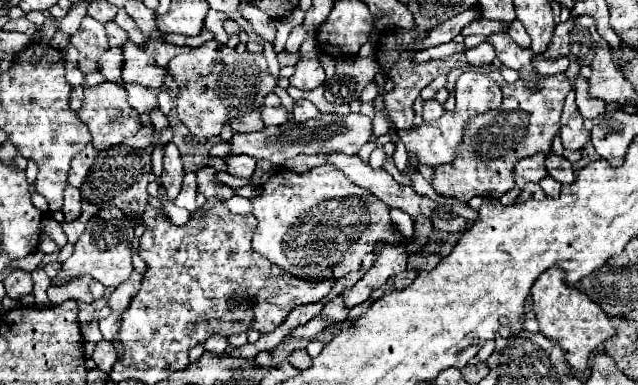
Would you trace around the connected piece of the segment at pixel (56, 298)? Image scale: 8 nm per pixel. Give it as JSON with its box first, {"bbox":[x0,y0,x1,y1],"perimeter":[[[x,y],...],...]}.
{"bbox":[49,275,93,305],"perimeter":[[[79,275],[75,279],[69,279],[65,285],[61,285],[59,289],[49,289],[49,299],[53,305],[59,305],[67,299],[75,299],[75,301],[83,301],[83,303],[93,303],[93,297],[89,293],[89,277],[87,275]]]}

